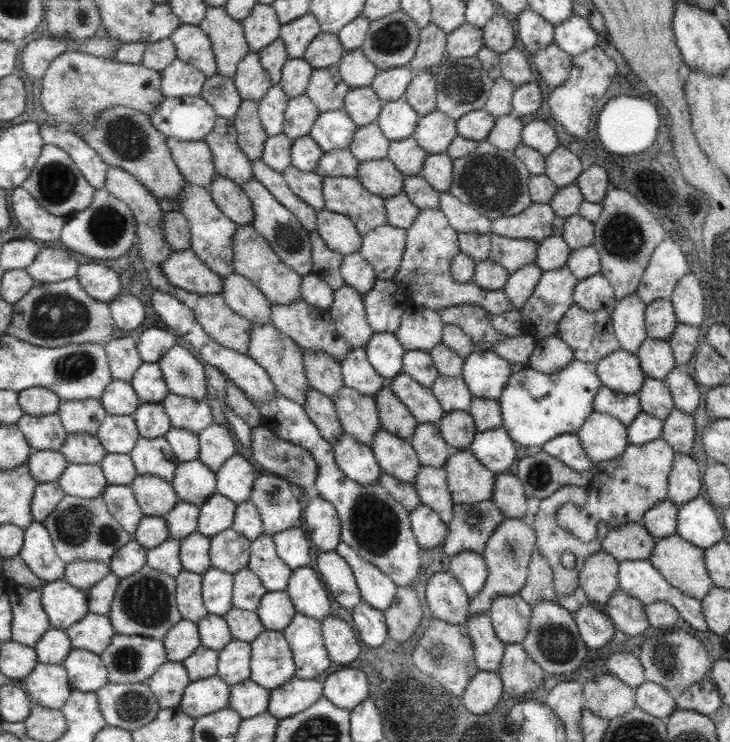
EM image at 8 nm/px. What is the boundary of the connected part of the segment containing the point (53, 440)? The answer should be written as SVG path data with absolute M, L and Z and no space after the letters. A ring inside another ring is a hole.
M58 412L49 415L25 414L18 423L34 451L60 450L69 436Z

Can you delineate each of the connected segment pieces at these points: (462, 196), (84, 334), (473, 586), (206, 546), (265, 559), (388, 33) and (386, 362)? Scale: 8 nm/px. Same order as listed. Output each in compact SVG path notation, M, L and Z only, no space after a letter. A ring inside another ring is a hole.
M488 139L480 141L475 152L454 159L454 184L448 190L461 202L482 211L489 218L515 216L530 205L529 176L526 165L513 150L501 150Z
M77 277L62 282L36 283L14 308L13 322L6 333L36 346L59 348L89 342L103 345L112 339L116 328L110 304L91 297Z
M464 551L452 557L449 572L462 583L471 597L482 592L488 579L488 564L482 553Z
M198 530L182 539L180 557L184 570L204 575L212 568L211 537Z
M263 533L252 541L250 565L268 591L286 591L294 571L278 555L272 535Z
M405 11L372 21L362 49L379 70L408 66L418 52L422 29Z
M375 333L365 348L371 365L387 380L402 373L408 351L396 333Z

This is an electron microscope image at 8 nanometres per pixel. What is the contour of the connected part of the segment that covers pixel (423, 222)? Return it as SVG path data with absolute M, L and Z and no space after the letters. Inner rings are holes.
M422 209L411 228L407 229L407 246L400 271L393 279L402 294L412 302L441 312L448 307L471 304L481 307L489 315L501 315L513 311L513 304L503 289L483 290L481 286L459 283L454 280L452 264L460 253L459 232L451 226L450 219L440 209Z

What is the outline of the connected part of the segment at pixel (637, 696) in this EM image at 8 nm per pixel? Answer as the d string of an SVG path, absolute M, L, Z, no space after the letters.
M649 681L634 688L634 706L657 718L668 717L676 709L673 697L660 684Z

